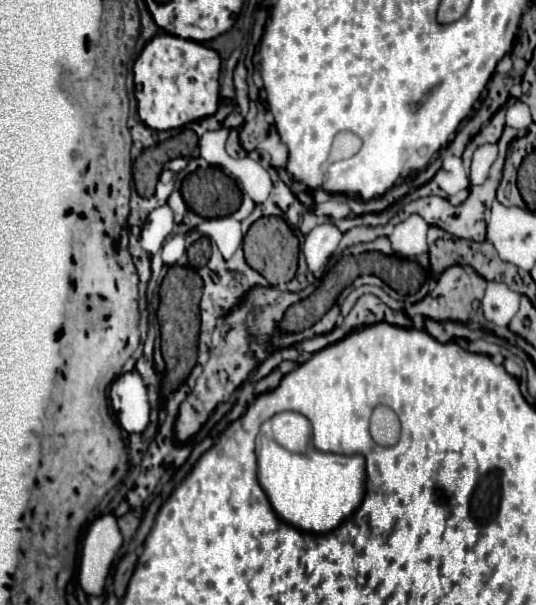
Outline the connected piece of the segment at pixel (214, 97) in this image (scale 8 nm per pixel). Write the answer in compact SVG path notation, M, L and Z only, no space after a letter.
M171 34L155 36L133 66L141 122L151 130L173 130L213 116L219 102L219 68L219 54L211 48Z

